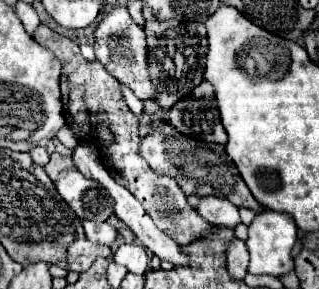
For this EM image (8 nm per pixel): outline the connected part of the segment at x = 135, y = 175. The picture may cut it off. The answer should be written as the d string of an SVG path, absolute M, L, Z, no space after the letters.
M41 24L35 30L33 38L41 46L51 50L63 64L63 72L61 72L63 110L65 110L65 116L71 118L81 128L79 142L97 144L97 126L103 124L105 128L109 128L113 140L111 140L109 146L99 150L99 156L101 156L103 166L111 174L111 178L117 184L121 184L123 188L127 188L143 204L145 212L151 216L155 226L161 228L167 236L171 236L177 244L185 246L185 244L205 236L211 230L211 226L189 206L189 202L187 202L183 190L179 188L177 180L169 178L169 176L155 174L149 168L149 164L143 160L143 156L139 154L139 144L141 144L139 120L129 110L129 106L127 106L127 102L125 102L125 98L121 94L119 82L113 76L109 76L109 72L97 60L87 62L81 56L79 46L73 40L55 34L51 28Z

